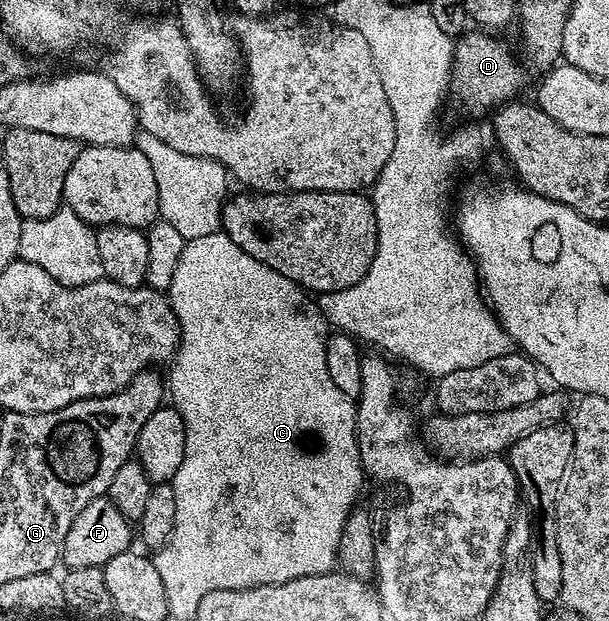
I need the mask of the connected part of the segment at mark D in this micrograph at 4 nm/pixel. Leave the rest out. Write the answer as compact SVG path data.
M466 32L454 42L454 58L450 64L451 95L458 94L458 102L470 114L482 114L511 101L526 82L526 70L514 59L514 54L490 32Z

